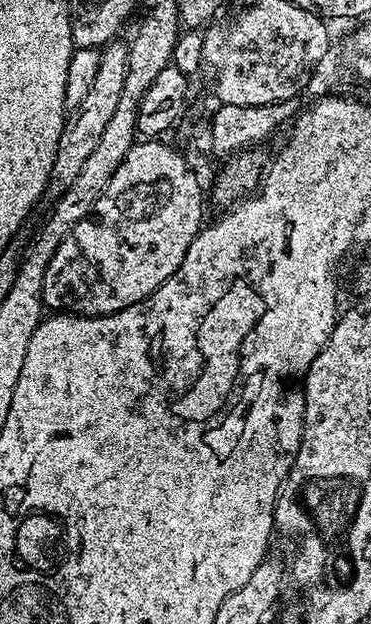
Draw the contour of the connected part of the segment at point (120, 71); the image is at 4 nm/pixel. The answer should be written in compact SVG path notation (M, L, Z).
M114 40L101 50L99 72L87 96L78 106L72 107L71 113L66 117L65 127L59 136L59 148L55 152L55 164L51 168L49 183L45 185L44 197L49 200L62 198L71 188L75 176L83 169L83 164L91 156L91 152L103 137L107 123L111 116L115 116L115 108L119 104L119 96L123 96L123 80L127 80L127 64L129 63L128 45L121 40Z

